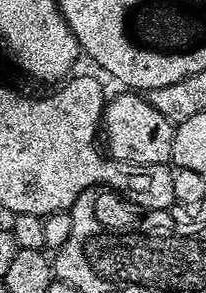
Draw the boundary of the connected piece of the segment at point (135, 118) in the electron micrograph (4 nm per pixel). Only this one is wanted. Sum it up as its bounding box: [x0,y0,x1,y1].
[101,90,175,164]

